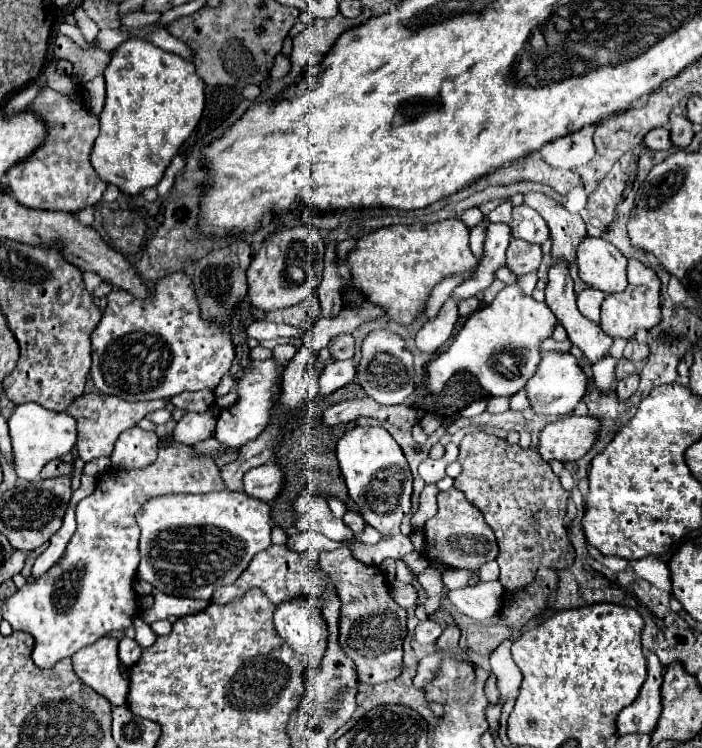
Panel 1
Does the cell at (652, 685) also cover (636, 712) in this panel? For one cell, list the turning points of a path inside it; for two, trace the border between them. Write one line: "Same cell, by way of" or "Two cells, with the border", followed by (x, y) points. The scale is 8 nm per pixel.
Same cell, by way of (643, 703)

